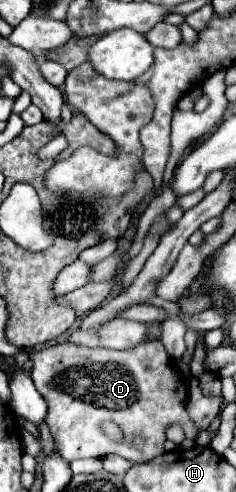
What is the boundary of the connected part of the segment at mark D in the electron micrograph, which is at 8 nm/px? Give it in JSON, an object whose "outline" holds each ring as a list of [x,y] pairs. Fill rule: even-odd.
{"outline":[[[61,342],[53,344],[41,350],[31,350],[29,358],[33,360],[31,378],[37,386],[37,390],[43,394],[49,410],[47,410],[47,426],[51,428],[51,434],[55,438],[57,452],[63,460],[73,462],[77,458],[103,458],[107,454],[119,454],[135,464],[149,462],[157,456],[161,456],[165,450],[165,428],[171,424],[179,424],[185,430],[187,440],[197,438],[197,426],[191,422],[185,410],[185,398],[187,398],[187,380],[177,370],[173,358],[165,352],[163,344],[147,342],[139,344],[131,350],[105,350],[105,348],[75,348],[73,344]],[[103,420],[111,420],[123,428],[123,442],[113,444],[115,440],[107,438],[99,424]]]}

